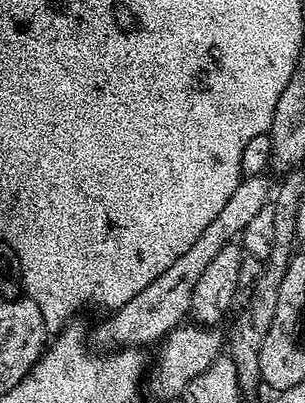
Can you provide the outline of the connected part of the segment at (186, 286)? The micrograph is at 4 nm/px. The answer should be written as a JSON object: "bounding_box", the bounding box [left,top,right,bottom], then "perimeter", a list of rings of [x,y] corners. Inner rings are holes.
{"bounding_box":[92,176,268,351],"perimeter":[[[260,176],[246,177],[239,181],[236,191],[232,191],[232,199],[228,199],[228,203],[224,203],[220,215],[216,215],[216,219],[212,219],[212,223],[208,223],[208,227],[204,227],[204,231],[200,231],[200,235],[192,243],[192,247],[188,247],[188,251],[184,251],[184,255],[180,255],[180,259],[176,259],[176,263],[172,263],[172,267],[168,267],[168,271],[164,271],[164,275],[156,275],[156,279],[152,279],[152,283],[148,283],[148,287],[144,287],[144,291],[140,291],[140,295],[128,299],[128,303],[124,303],[124,307],[103,316],[106,318],[95,327],[94,333],[92,329],[93,344],[95,346],[98,344],[97,348],[102,351],[144,347],[152,341],[154,341],[153,343],[161,342],[166,334],[183,324],[190,312],[192,291],[196,291],[196,283],[200,280],[204,267],[208,267],[208,263],[212,263],[212,259],[216,259],[216,251],[231,244],[241,234],[243,227],[252,220],[252,215],[256,215],[256,211],[260,211],[260,207],[268,204],[266,180],[265,176]]]}

